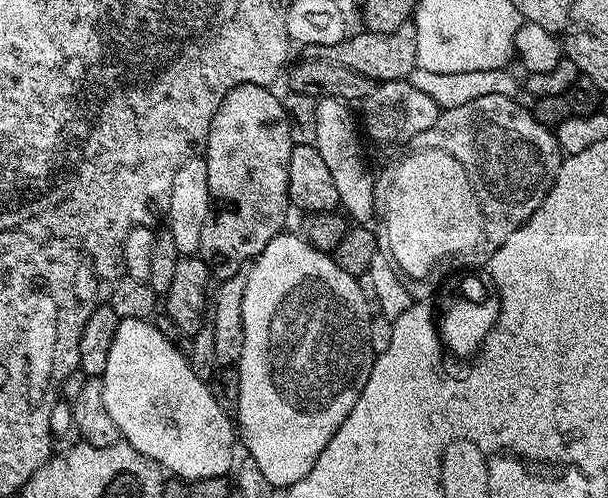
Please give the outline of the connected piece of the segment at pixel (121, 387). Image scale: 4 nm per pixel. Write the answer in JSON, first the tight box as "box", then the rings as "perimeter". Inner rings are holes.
{"box":[102,318,236,480],"perimeter":[[[124,318],[119,321],[116,328],[116,336],[112,336],[112,348],[108,348],[108,368],[104,368],[102,373],[102,383],[104,384],[104,404],[108,408],[108,413],[112,415],[112,420],[116,423],[119,435],[136,452],[144,452],[154,462],[162,467],[163,471],[169,472],[173,477],[183,480],[197,480],[200,478],[226,478],[235,469],[236,457],[234,458],[234,442],[236,446],[236,426],[232,421],[231,415],[220,404],[216,404],[216,396],[212,396],[207,382],[200,380],[196,372],[192,372],[189,357],[177,350],[175,343],[171,339],[165,338],[153,321],[144,318]]]}

